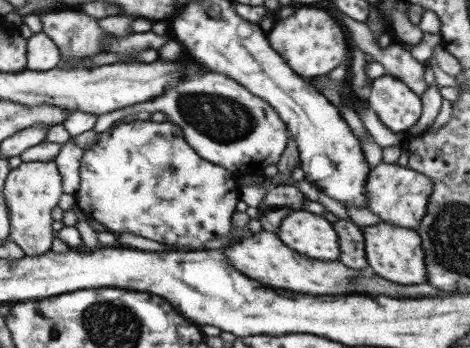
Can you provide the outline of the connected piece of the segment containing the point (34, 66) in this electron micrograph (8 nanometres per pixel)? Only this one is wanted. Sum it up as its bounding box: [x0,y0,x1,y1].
[27,31,61,71]

